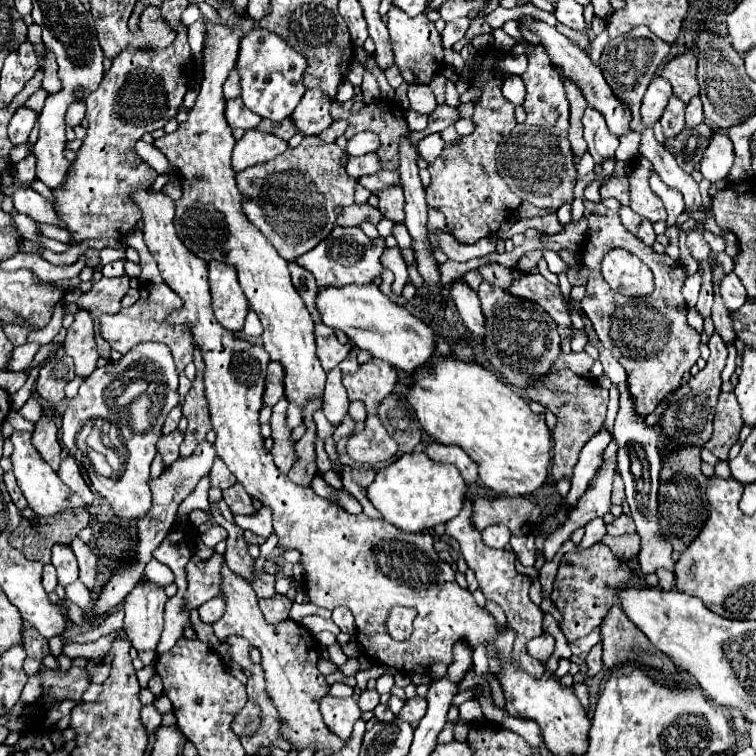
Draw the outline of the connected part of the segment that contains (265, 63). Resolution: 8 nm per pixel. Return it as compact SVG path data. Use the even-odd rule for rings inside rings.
M255 27L251 35L243 37L237 57L237 69L241 73L241 89L243 89L241 97L245 107L271 121L287 119L305 93L305 85L303 85L305 65L307 59L295 53L295 49L289 49L289 45L279 35Z

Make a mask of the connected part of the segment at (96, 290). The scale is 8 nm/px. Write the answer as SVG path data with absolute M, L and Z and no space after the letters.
M127 275L113 277L113 279L103 277L101 281L93 283L93 287L87 293L83 293L75 305L77 305L77 309L89 311L93 317L93 323L97 327L99 315L119 313L121 299L127 291L129 291L129 277Z

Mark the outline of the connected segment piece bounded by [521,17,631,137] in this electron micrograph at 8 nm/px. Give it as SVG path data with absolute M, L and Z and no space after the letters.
M523 17L521 23L525 23L531 31L535 31L535 33L543 39L543 47L545 47L545 51L549 53L551 61L583 91L587 103L589 103L591 107L595 107L595 109L607 119L607 125L609 125L611 133L615 133L615 135L619 135L619 137L625 135L625 133L631 133L631 129L627 129L627 121L629 121L631 113L627 113L627 107L625 107L621 101L617 101L617 97L611 93L611 87L609 87L607 81L603 79L601 69L589 61L587 51L577 49L577 47L575 47L569 39L565 39L555 27L547 25L547 23L543 23L543 21L537 21L537 19L533 19L533 17Z

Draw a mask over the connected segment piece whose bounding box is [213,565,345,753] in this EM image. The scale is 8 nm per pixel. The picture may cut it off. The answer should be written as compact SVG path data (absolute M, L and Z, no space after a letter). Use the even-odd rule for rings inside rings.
M227 565L221 567L221 585L219 585L219 595L225 599L225 613L223 617L213 625L215 635L223 641L227 635L241 635L245 637L253 647L261 651L261 667L265 671L265 681L267 681L267 693L271 701L275 703L279 715L281 715L281 735L291 741L297 751L303 747L317 743L319 749L333 749L337 753L345 743L335 737L327 725L323 725L323 717L319 713L319 701L323 695L327 695L329 685L325 677L317 671L317 643L313 637L305 631L305 627L293 623L293 621L283 621L283 623L267 623L259 605L253 587L243 581L243 577L235 575L229 571Z

